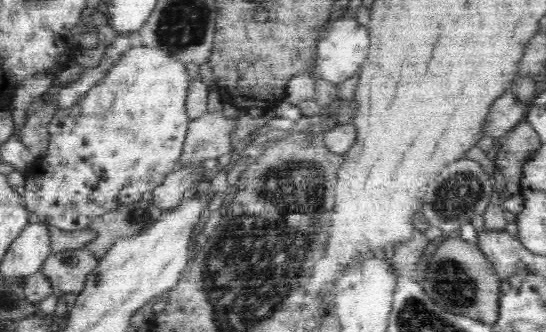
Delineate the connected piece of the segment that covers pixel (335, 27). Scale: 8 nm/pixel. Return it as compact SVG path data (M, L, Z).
M338 19L328 29L330 37L318 43L316 71L322 79L340 84L366 65L370 35L354 19Z

